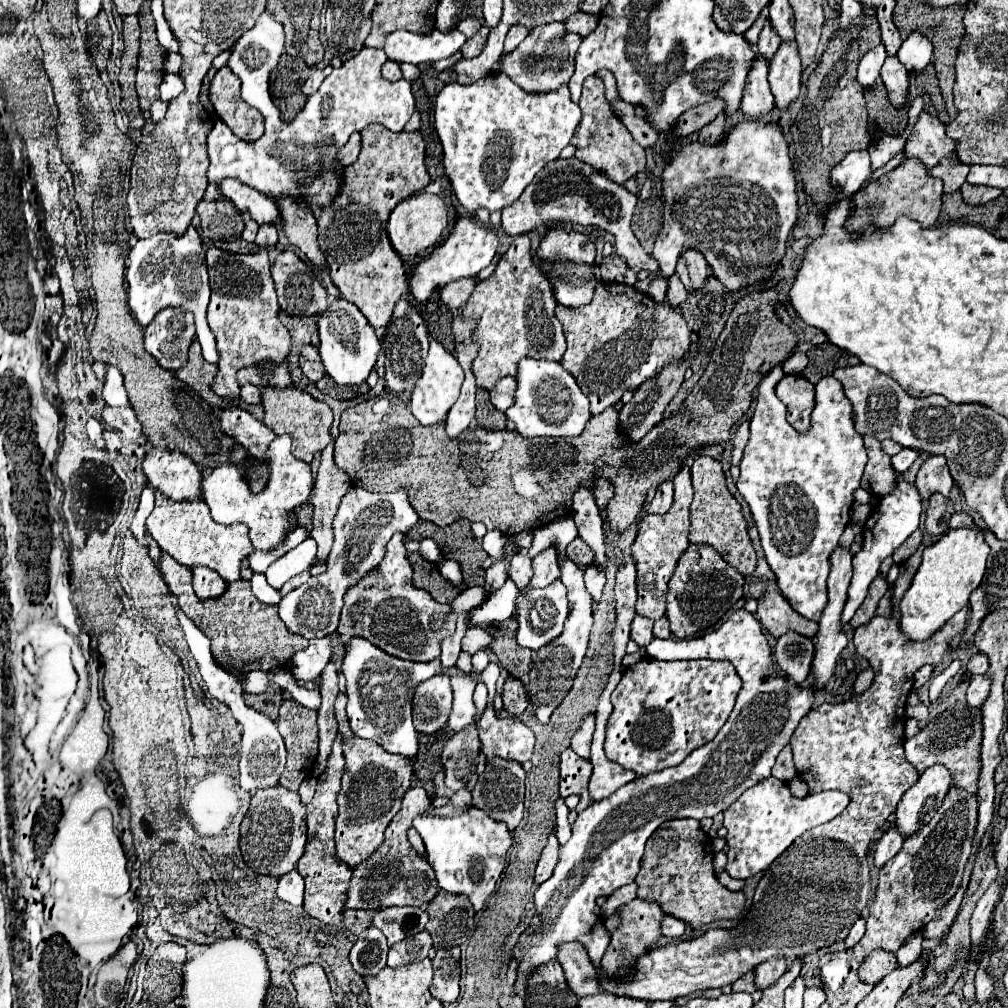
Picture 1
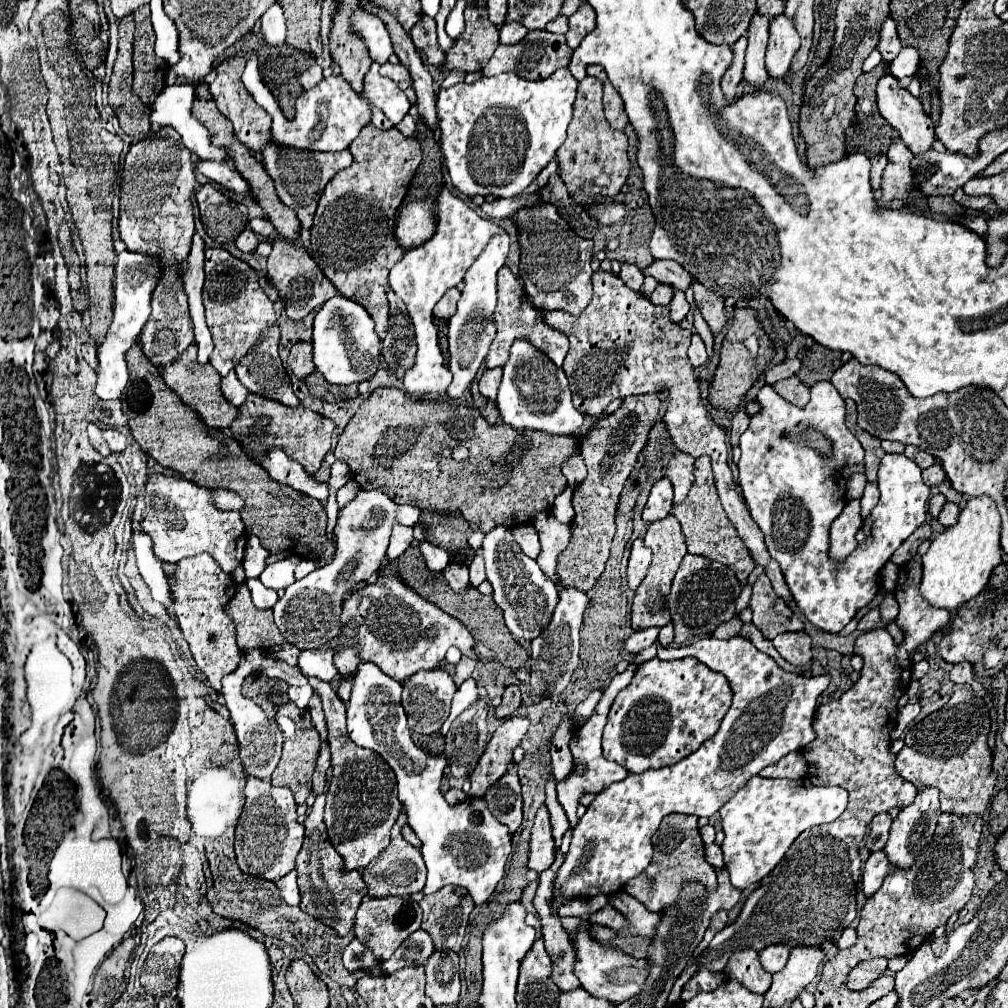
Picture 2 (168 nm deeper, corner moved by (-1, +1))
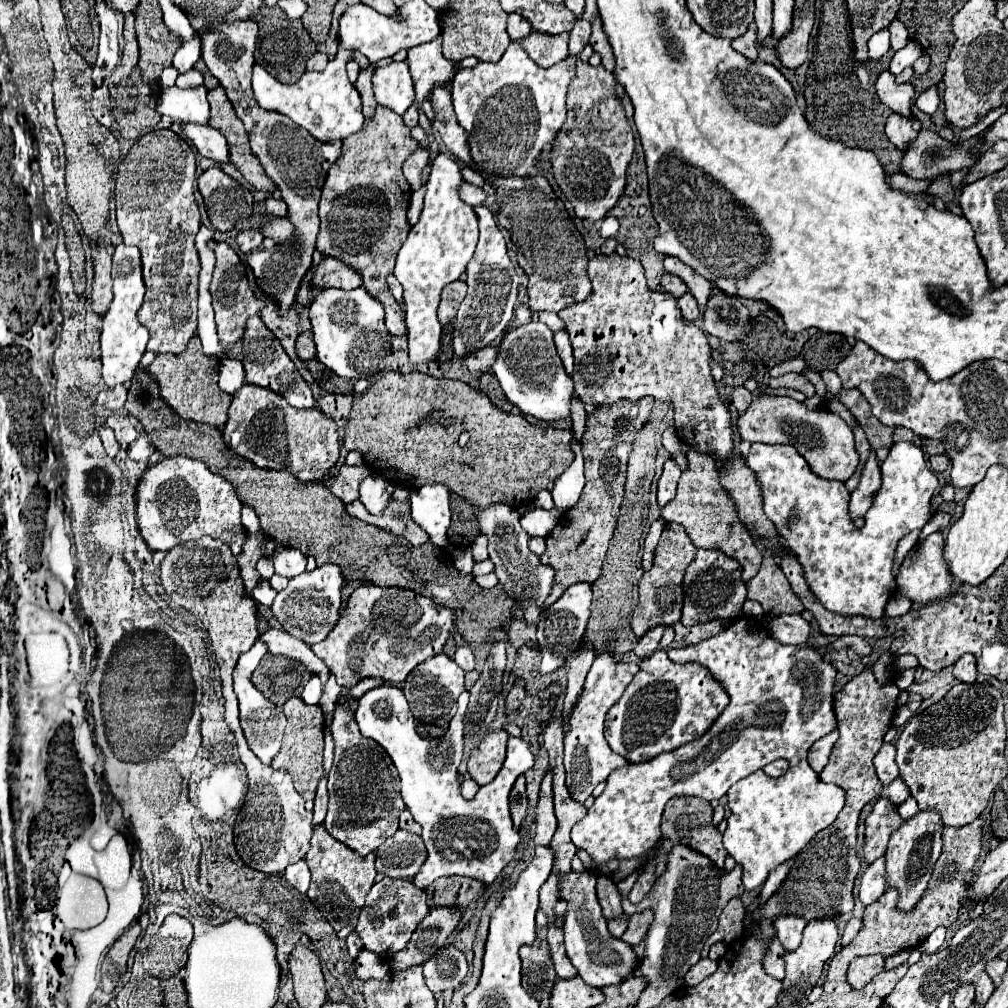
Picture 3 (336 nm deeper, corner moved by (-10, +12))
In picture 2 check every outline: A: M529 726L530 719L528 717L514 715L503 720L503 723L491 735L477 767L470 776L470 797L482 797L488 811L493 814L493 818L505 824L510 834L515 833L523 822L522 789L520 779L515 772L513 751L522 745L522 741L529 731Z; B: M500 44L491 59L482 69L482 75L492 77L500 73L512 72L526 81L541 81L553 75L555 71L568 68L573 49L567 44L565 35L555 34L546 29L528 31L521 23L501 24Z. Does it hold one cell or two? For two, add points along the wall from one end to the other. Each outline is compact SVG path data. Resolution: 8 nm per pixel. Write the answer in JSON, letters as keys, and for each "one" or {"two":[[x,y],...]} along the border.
{"A":{"two":[[514,771],[505,772],[482,796]]},"B":{"two":[[528,31],[514,44],[500,44]]}}

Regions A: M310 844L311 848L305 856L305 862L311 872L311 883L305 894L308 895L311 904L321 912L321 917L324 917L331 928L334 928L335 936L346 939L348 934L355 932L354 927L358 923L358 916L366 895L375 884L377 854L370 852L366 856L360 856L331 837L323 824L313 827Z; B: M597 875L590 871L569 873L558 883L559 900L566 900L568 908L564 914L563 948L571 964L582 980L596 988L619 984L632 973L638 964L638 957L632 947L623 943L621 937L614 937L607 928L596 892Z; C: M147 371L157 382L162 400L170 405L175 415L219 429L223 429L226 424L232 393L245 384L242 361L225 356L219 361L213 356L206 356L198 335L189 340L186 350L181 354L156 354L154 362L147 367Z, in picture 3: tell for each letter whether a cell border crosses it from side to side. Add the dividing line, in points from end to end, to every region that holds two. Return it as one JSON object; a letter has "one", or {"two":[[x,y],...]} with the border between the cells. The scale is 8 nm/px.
{"A":"one","B":"one","C":{"two":[[219,361],[218,386],[231,395]]}}

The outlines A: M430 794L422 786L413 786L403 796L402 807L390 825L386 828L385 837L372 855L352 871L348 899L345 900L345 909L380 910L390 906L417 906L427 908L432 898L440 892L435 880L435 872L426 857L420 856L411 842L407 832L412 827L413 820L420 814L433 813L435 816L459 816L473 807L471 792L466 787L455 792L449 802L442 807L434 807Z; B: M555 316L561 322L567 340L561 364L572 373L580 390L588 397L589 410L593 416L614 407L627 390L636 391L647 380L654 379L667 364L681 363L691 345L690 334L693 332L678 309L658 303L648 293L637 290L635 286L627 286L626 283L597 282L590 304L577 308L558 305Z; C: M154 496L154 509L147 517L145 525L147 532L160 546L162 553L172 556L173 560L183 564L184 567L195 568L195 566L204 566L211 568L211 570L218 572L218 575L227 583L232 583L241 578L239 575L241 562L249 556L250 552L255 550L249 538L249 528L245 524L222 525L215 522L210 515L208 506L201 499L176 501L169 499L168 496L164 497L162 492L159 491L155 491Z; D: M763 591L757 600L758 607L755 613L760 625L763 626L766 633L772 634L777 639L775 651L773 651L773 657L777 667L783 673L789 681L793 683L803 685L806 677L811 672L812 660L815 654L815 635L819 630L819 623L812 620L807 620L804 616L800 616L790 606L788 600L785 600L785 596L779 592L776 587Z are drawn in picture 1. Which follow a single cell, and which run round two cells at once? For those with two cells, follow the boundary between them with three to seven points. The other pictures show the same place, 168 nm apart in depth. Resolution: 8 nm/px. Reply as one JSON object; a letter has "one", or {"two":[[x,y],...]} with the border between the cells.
{"A":"one","B":"one","C":"one","D":{"two":[[776,638],[791,630],[813,640]]}}

